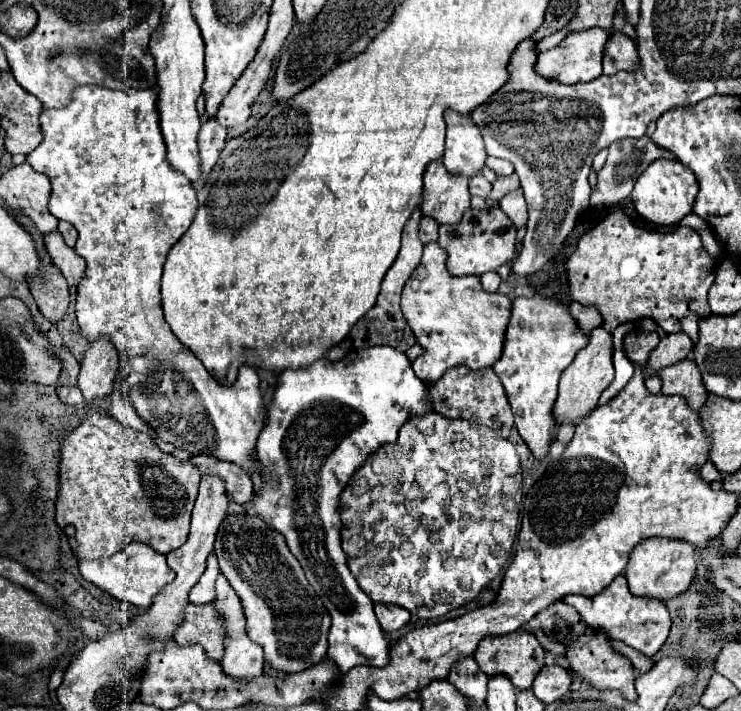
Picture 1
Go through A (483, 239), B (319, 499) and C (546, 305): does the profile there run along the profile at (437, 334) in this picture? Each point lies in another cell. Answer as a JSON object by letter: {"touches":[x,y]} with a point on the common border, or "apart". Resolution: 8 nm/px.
{"A":{"touches":[448,268]},"B":{"touches":[416,374]},"C":{"touches":[505,333]}}

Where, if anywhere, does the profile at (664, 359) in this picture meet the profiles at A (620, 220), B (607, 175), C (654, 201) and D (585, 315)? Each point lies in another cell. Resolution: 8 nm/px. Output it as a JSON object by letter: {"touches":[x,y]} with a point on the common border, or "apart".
{"A":{"touches":[684,333]},"B":"apart","C":"apart","D":"apart"}

